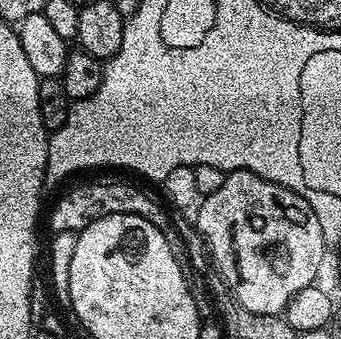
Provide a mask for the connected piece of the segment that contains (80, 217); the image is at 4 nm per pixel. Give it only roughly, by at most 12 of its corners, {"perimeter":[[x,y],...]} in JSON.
{"perimeter":[[82,183],[50,211],[51,232],[116,213],[152,221],[180,266],[190,251],[173,221],[130,183]]}

